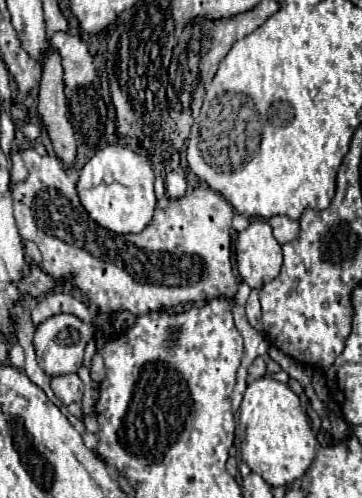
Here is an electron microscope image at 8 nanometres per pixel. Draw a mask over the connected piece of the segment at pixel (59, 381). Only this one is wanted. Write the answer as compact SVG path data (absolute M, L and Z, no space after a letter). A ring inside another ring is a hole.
M78 374L54 376L52 378L52 390L64 404L72 404L72 402L78 402L82 398L84 382L78 378Z

